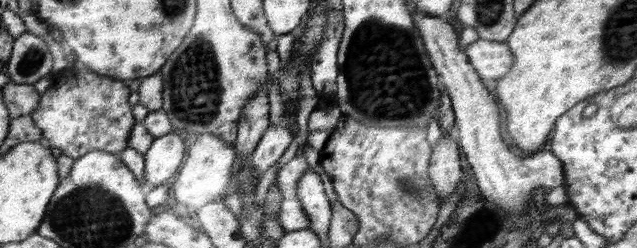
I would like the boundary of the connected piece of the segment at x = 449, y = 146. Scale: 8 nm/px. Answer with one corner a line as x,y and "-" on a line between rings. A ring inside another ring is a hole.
442,134
433,147
429,160
429,177
438,192
438,198
447,198
459,185
462,177
460,146
451,134

